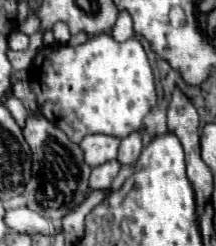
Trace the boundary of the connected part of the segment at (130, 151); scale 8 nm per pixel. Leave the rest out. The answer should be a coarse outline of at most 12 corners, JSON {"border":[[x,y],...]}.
{"border":[[129,134],[119,144],[121,166],[137,162],[141,154],[141,134]]}

